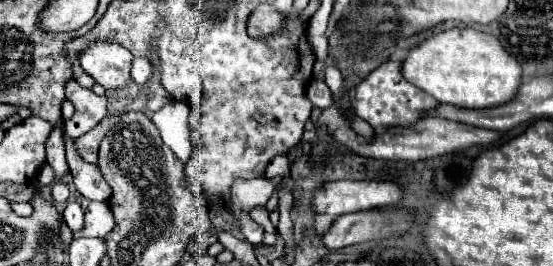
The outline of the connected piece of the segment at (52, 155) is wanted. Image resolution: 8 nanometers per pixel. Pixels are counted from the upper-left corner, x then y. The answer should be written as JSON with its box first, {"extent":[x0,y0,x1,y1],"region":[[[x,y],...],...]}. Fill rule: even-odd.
{"extent":[47,128,69,178],"region":[[[53,128],[51,136],[47,138],[47,162],[53,166],[57,178],[63,178],[69,172],[65,162],[65,142],[59,128]]]}

